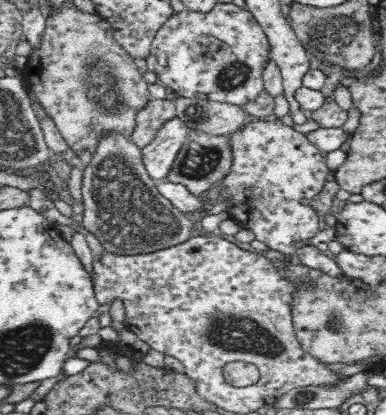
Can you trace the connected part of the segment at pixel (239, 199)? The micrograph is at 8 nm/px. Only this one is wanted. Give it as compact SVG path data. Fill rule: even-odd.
M275 117L253 118L251 122L227 137L231 143L231 168L219 182L215 182L214 187L202 194L203 203L213 206L226 202L228 207L225 213L228 218L239 224L241 229L250 230L254 234L254 239L263 242L267 248L282 255L295 256L301 264L323 271L329 276L341 276L341 269L333 259L323 255L315 246L305 243L319 232L319 214L310 202L321 194L328 172L321 151L311 144L303 133L299 133ZM295 242L304 242L304 244L297 248Z

